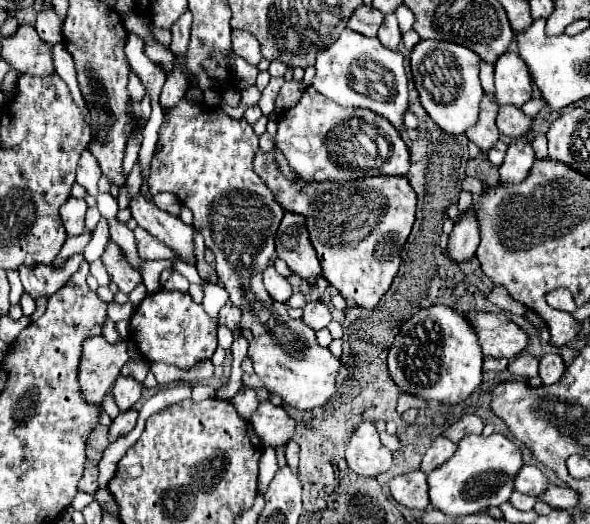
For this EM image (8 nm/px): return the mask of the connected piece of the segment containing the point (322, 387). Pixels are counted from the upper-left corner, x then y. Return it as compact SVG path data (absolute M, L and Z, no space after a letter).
M182 100L176 108L164 112L164 124L160 128L158 144L160 152L154 154L148 180L150 192L154 196L158 192L174 192L180 202L192 210L194 228L202 232L202 236L206 238L206 248L210 248L216 256L214 268L230 294L230 302L242 310L240 330L248 338L248 356L264 388L270 394L280 396L284 404L294 406L298 410L312 410L328 404L330 396L336 394L336 376L344 364L334 358L328 348L316 344L316 332L310 326L302 324L302 320L292 320L288 316L286 304L272 300L272 296L262 284L262 272L276 256L274 236L278 232L278 224L284 216L284 210L278 204L274 192L270 192L270 188L266 188L266 184L262 184L262 178L254 172L252 162L258 152L258 134L244 118L236 120L220 108L206 108Z

